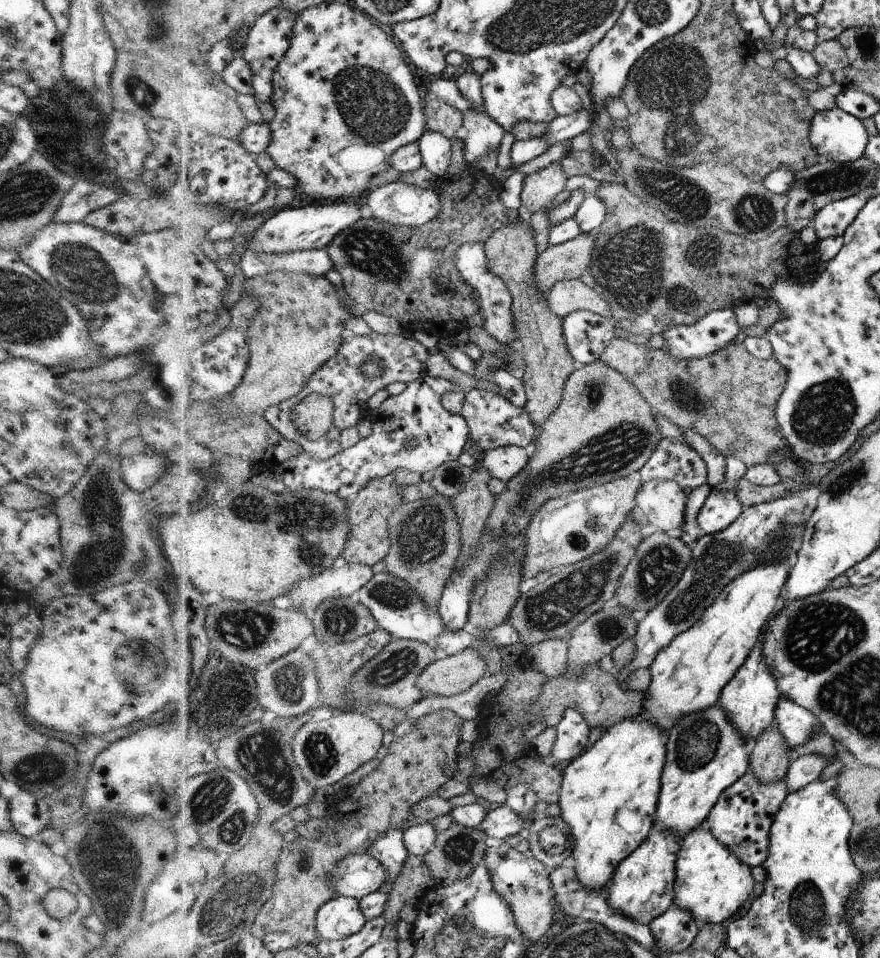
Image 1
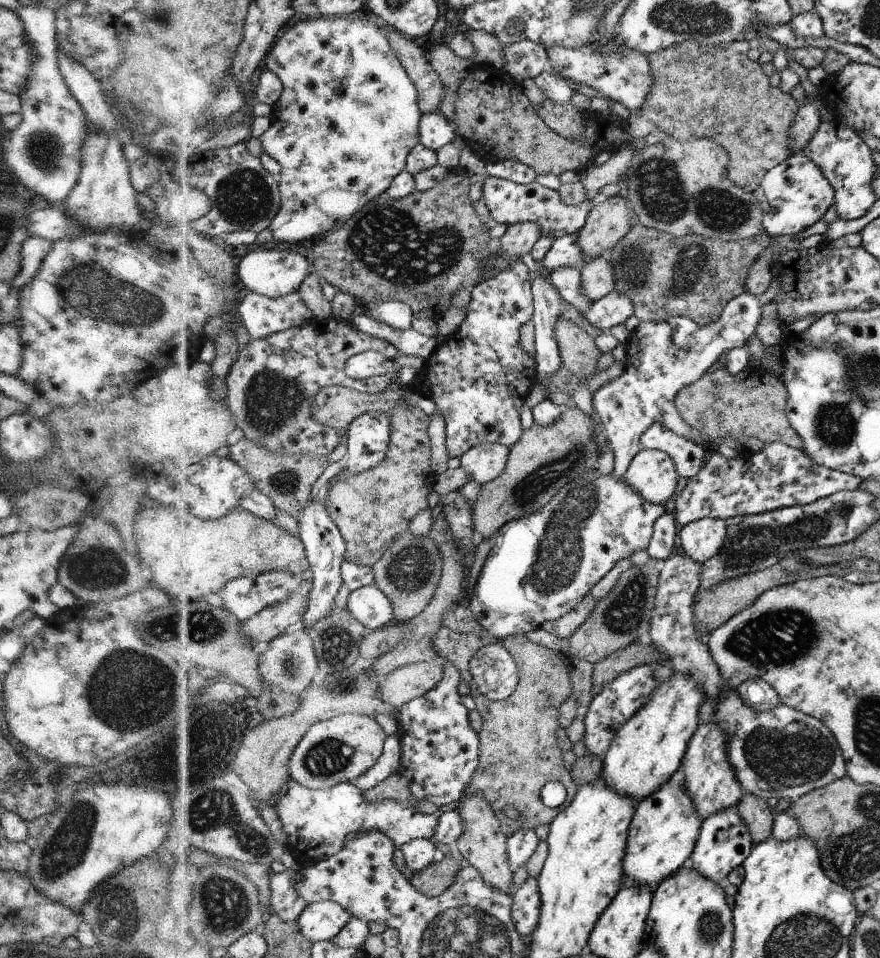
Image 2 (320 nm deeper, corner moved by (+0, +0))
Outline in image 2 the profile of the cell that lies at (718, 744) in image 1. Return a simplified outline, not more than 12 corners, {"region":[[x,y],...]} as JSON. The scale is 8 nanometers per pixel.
{"region":[[676,775],[636,804],[624,883],[656,889],[701,829]]}

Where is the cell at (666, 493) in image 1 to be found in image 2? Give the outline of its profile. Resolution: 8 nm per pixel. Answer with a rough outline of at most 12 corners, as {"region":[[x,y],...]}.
{"region":[[642,447],[626,482],[670,509],[679,474],[666,451]]}

